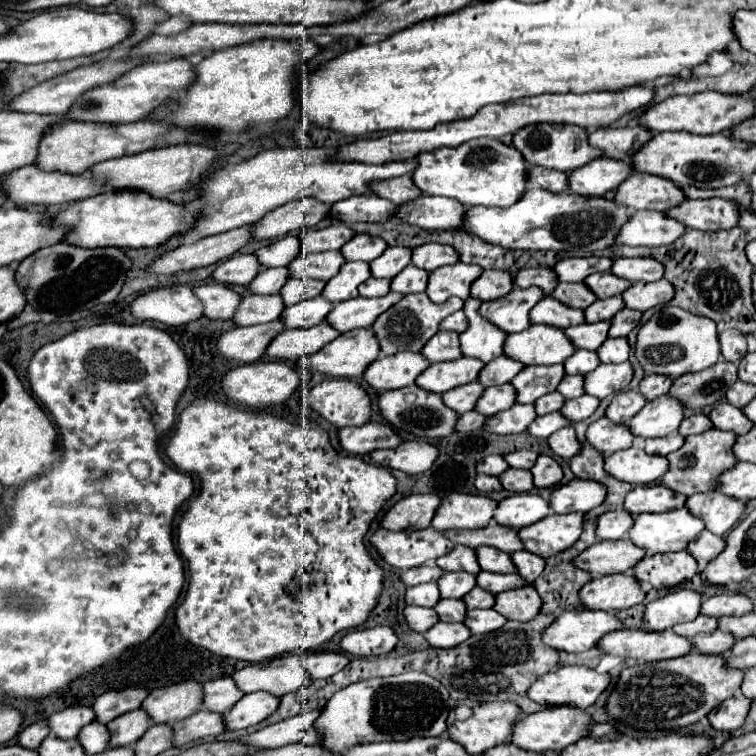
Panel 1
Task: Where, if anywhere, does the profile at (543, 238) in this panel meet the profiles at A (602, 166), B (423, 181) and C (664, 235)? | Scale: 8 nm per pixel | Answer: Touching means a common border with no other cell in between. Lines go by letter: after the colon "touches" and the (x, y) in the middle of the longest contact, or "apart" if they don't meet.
A: touches (586, 195)
B: touches (499, 206)
C: touches (620, 229)

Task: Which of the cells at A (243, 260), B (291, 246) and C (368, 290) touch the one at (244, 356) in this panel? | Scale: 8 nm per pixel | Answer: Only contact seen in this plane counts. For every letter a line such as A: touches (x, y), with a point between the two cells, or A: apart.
A: apart
B: apart
C: apart

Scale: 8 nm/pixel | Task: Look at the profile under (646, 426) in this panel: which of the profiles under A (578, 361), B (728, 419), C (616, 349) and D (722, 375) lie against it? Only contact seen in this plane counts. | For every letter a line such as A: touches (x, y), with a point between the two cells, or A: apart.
A: apart
B: apart
C: apart
D: touches (680, 401)

